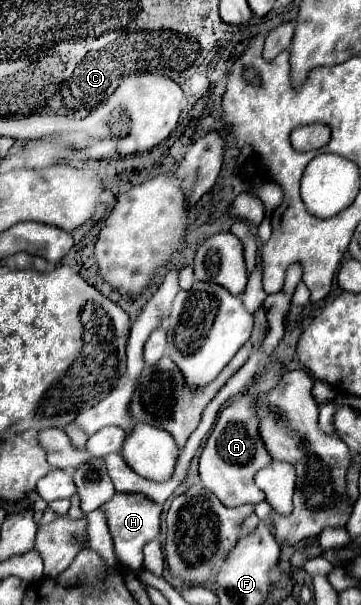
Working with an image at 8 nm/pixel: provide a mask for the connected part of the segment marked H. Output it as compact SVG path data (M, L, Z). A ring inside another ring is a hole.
M116 492L100 510L106 512L108 528L110 528L112 540L114 540L114 552L116 552L116 558L120 560L120 564L126 568L132 568L132 570L140 570L142 568L142 548L150 540L154 540L160 532L162 506L152 502L144 494L120 494L120 492Z

